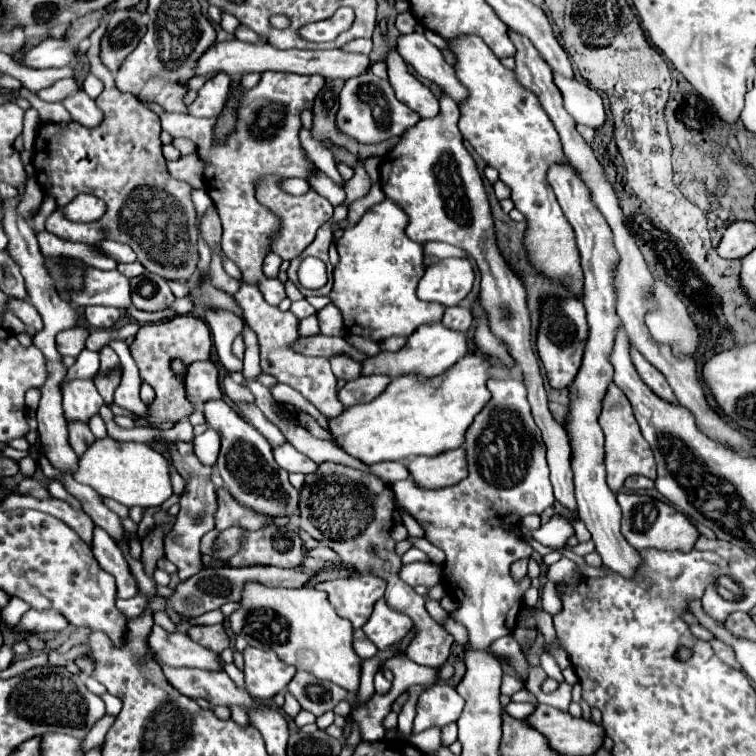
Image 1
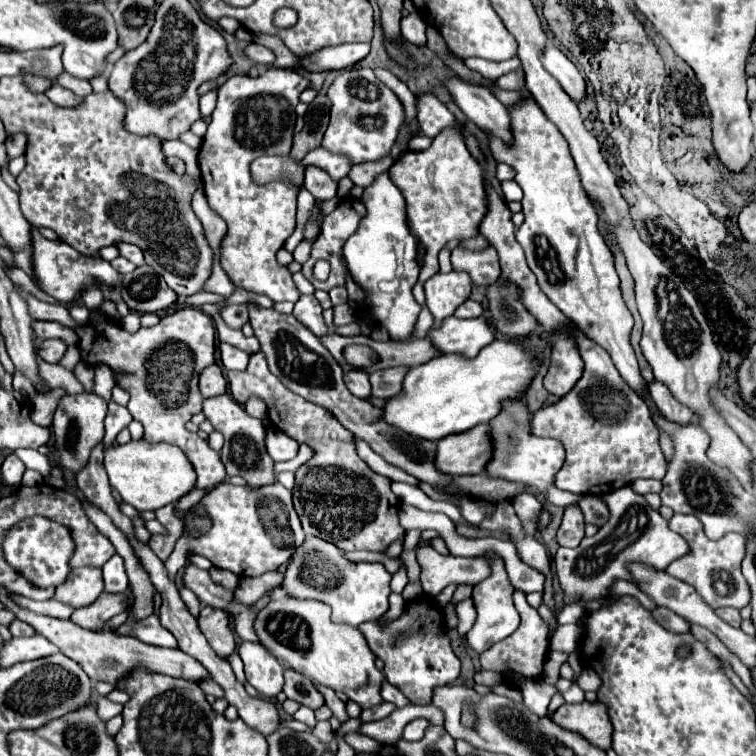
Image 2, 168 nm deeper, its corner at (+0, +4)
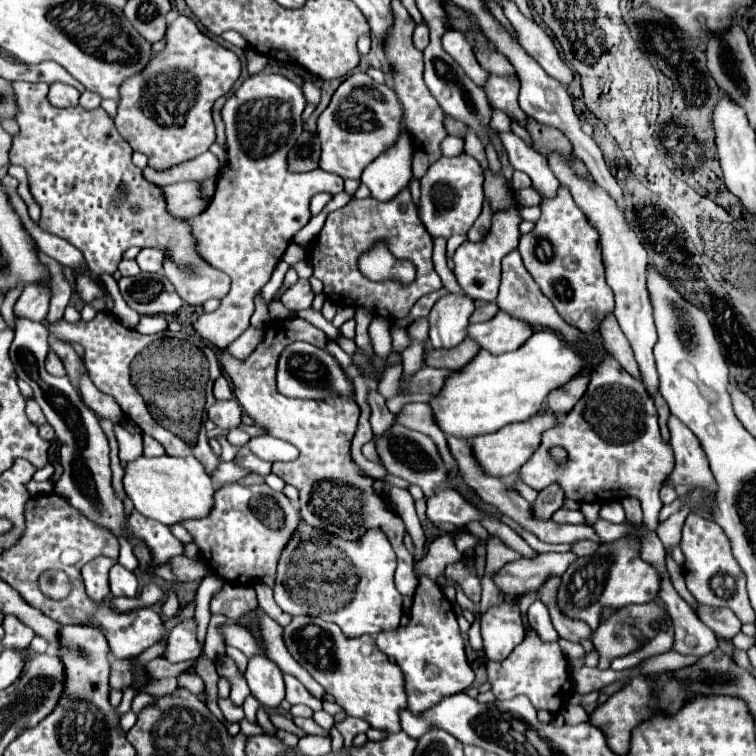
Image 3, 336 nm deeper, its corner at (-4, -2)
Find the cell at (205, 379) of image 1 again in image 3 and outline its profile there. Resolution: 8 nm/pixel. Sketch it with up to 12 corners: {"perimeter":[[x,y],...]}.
{"perimeter":[[225,376],[215,380],[213,394],[217,400],[233,398]]}

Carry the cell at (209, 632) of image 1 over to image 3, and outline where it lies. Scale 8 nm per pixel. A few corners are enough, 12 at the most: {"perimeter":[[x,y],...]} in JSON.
{"perimeter":[[223,584],[211,612],[237,622],[257,608],[253,586]]}

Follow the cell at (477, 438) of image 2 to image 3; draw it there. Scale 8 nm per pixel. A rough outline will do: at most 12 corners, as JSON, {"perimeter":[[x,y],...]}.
{"perimeter":[[557,414],[475,436],[473,454],[491,476],[515,474]]}

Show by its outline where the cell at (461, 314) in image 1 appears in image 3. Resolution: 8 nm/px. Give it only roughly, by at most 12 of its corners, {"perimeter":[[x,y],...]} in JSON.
{"perimeter":[[495,302],[481,304],[471,316],[471,324],[487,322],[497,312]]}

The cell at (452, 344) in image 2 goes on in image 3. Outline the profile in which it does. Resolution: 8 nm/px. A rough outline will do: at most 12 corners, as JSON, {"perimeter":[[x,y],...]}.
{"perimeter":[[503,310],[469,326],[491,354],[519,350],[535,330]]}

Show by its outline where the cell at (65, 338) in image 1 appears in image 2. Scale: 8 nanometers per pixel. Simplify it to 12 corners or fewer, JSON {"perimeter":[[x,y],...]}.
{"perimeter":[[55,338],[43,340],[39,356],[49,364],[63,358],[67,344]]}

